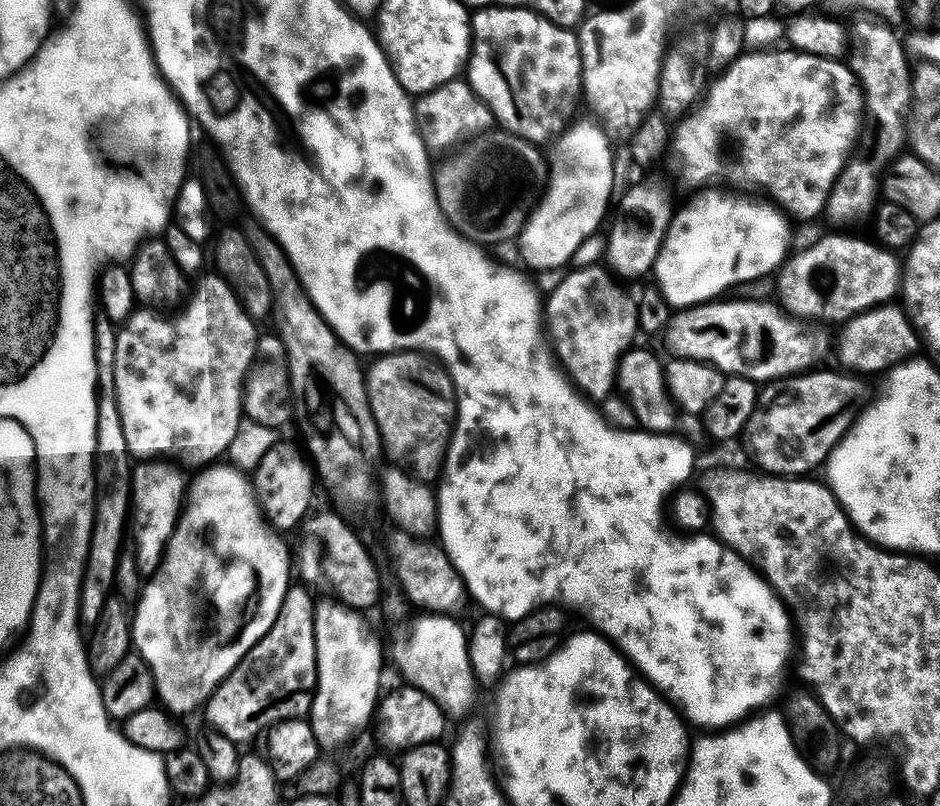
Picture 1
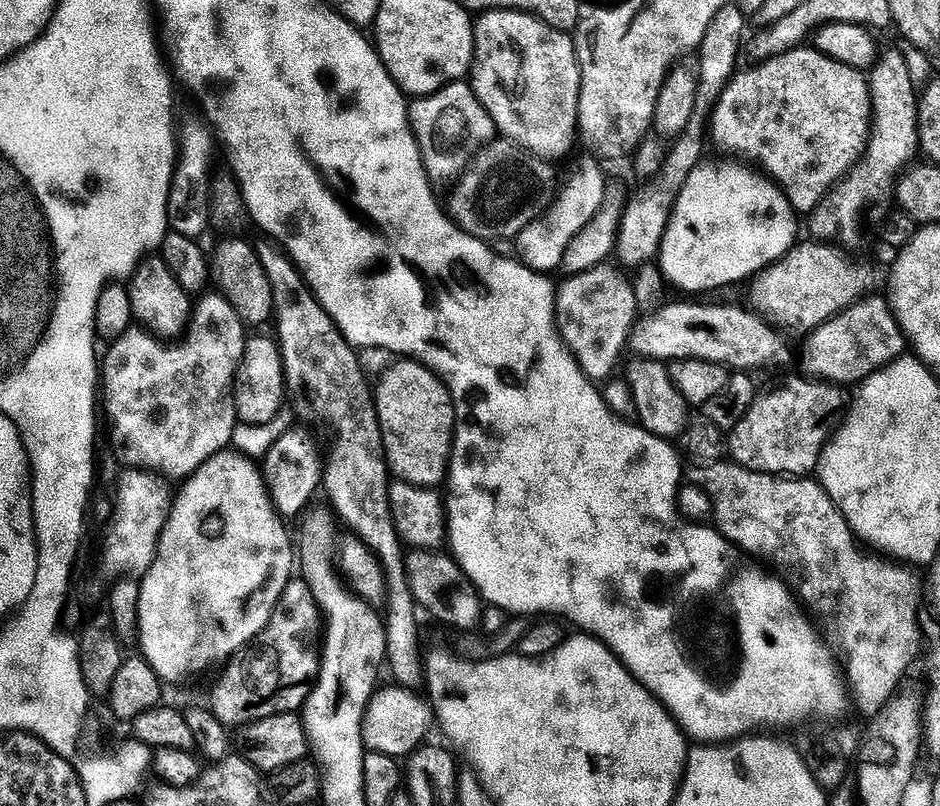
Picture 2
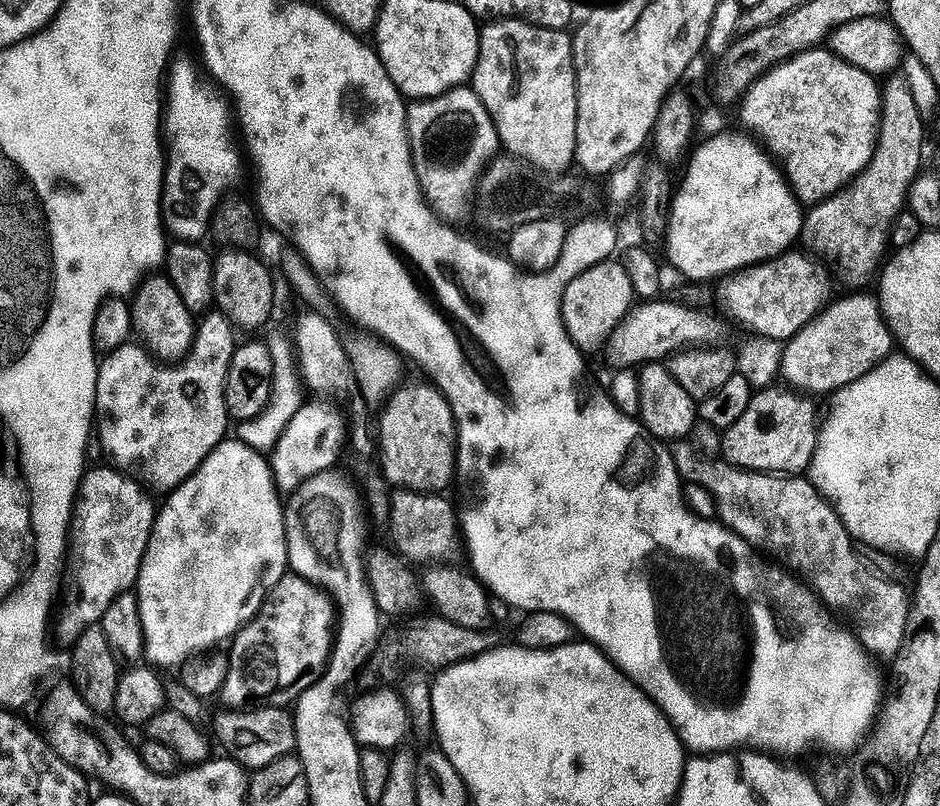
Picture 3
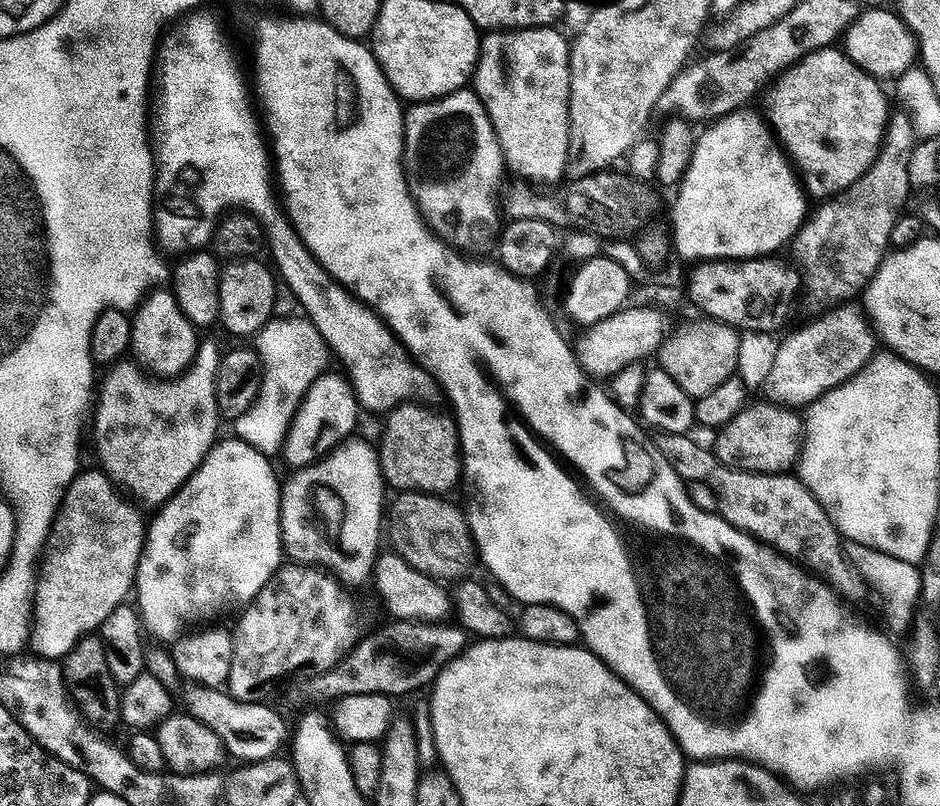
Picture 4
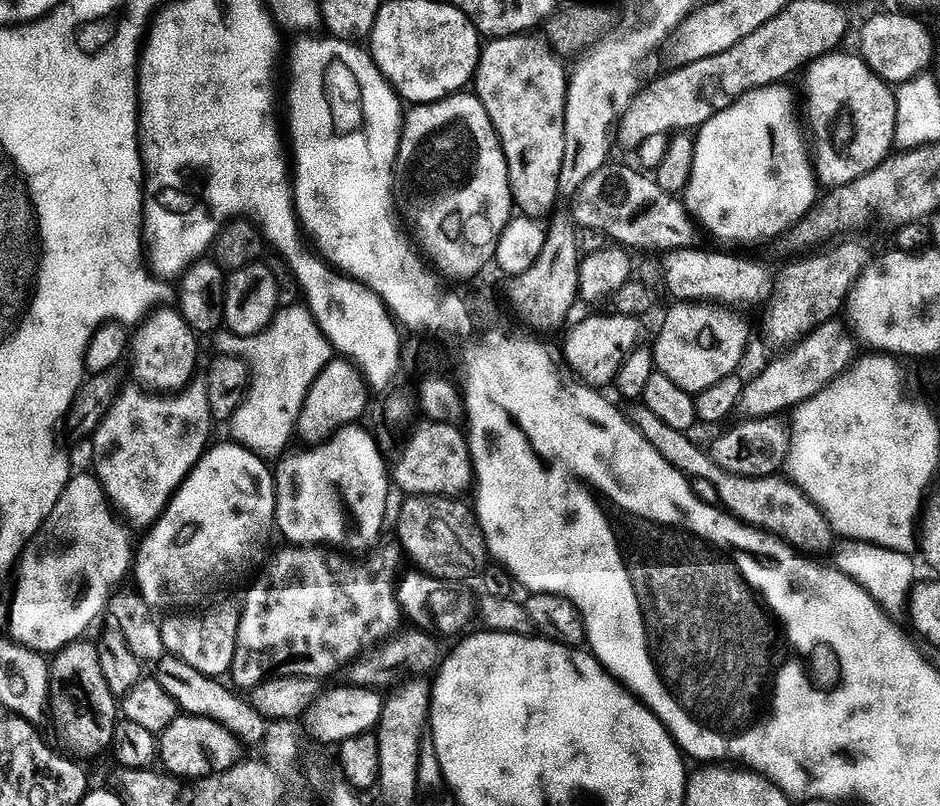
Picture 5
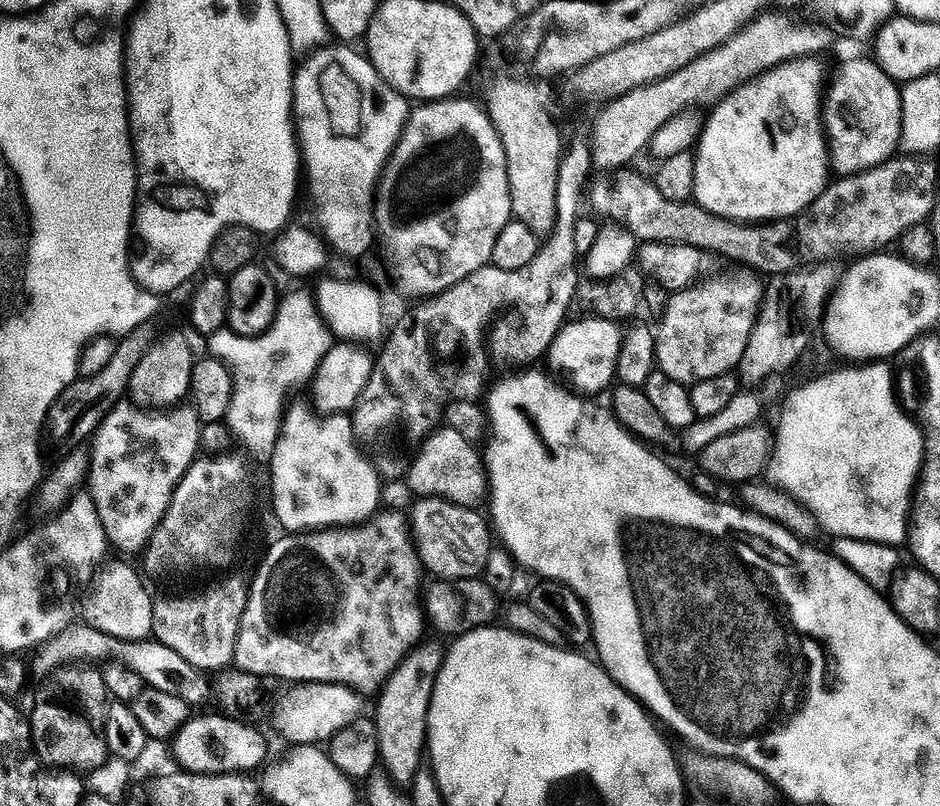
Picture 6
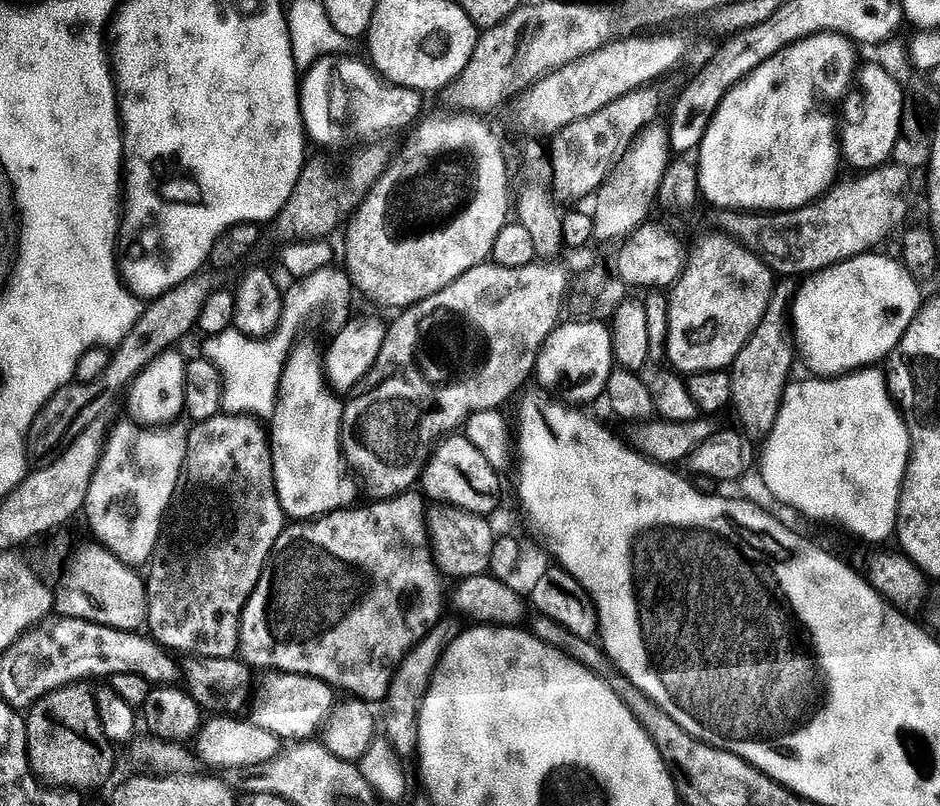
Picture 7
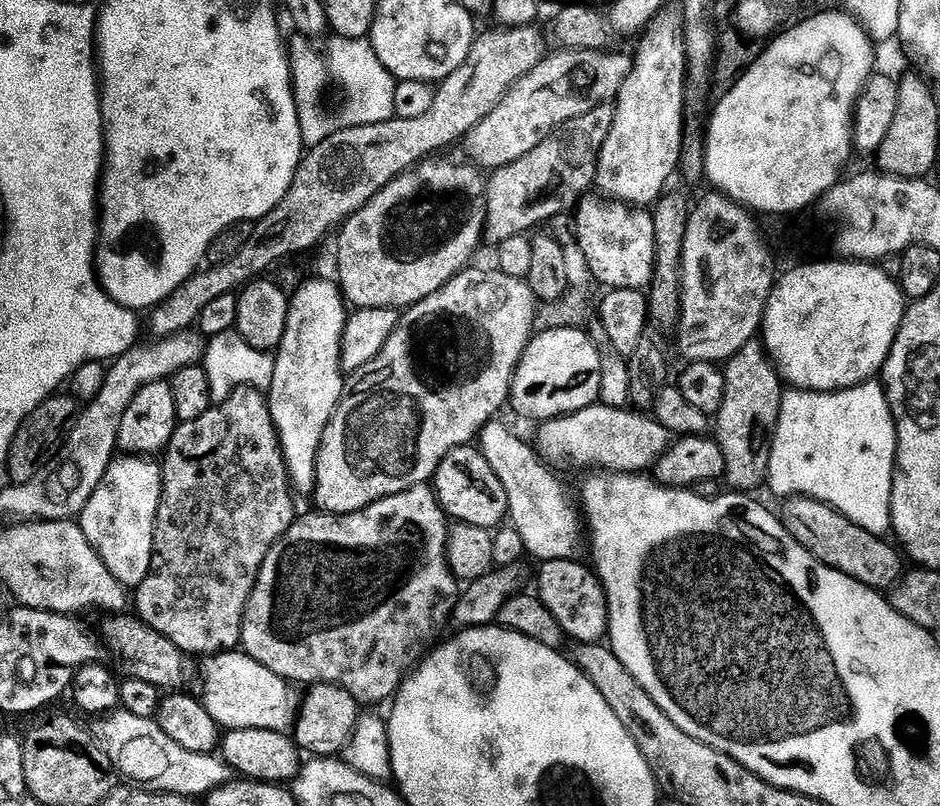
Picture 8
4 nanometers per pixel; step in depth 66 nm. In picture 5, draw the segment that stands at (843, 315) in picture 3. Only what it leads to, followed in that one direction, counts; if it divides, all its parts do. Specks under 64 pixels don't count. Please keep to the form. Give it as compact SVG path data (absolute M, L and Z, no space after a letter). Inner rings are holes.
M831 320L815 329L782 360L771 361L758 377L745 383L742 398L737 408L741 419L769 419L780 412L795 408L803 401L820 393L826 385L832 384L847 372L853 363L854 346L843 330Z

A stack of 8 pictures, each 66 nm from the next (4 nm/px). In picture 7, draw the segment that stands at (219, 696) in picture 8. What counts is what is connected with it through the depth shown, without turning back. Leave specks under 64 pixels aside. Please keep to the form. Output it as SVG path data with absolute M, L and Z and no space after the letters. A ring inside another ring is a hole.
M268 672L261 676L264 677L260 680L260 689L250 713L252 723L262 726L262 730L270 730L270 734L279 736L284 742L311 741L321 731L337 703L338 696L332 685L325 680L289 672Z

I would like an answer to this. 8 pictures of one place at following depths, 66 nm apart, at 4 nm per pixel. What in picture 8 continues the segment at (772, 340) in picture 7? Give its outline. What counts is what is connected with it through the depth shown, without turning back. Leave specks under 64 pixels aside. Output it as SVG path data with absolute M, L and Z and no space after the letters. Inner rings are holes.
M759 339L747 343L738 354L732 356L725 363L723 371L726 378L725 401L722 402L722 408L714 417L714 438L719 442L723 457L726 460L723 475L725 485L731 491L750 494L760 486L762 488L767 481L771 433L775 429L778 414L781 413L784 384Z

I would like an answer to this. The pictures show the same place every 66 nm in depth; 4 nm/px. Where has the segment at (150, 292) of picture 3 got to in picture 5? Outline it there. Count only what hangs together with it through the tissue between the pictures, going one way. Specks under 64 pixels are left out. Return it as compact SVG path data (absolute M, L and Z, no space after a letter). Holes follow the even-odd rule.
M175 307L163 308L153 311L135 329L134 352L136 348L137 380L135 383L152 394L176 394L193 383L198 336Z

